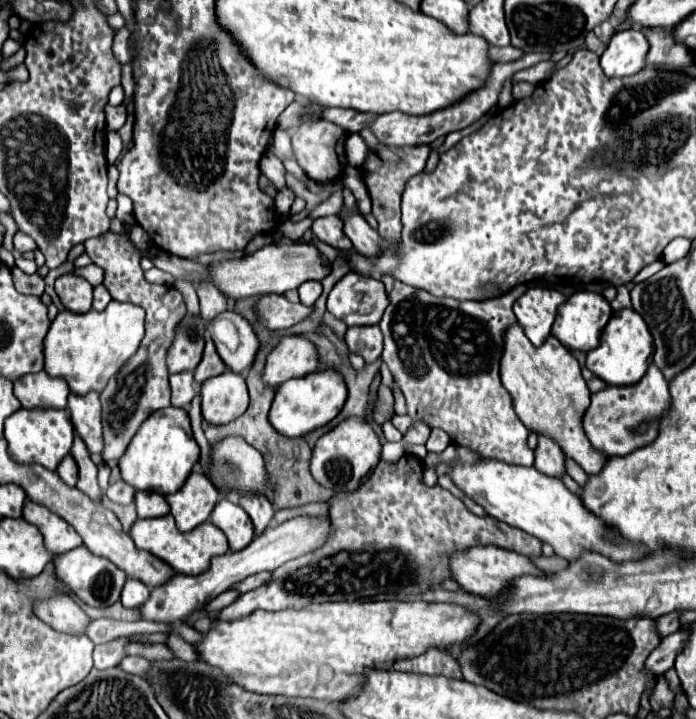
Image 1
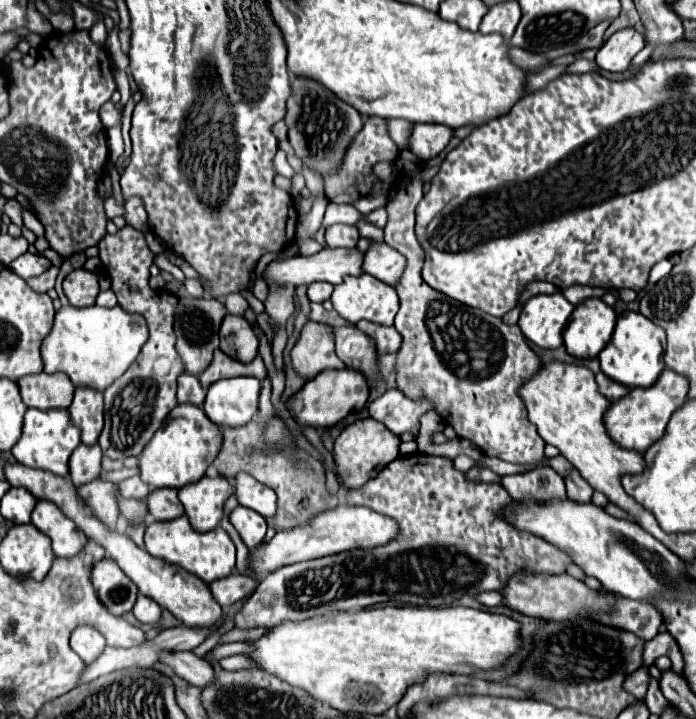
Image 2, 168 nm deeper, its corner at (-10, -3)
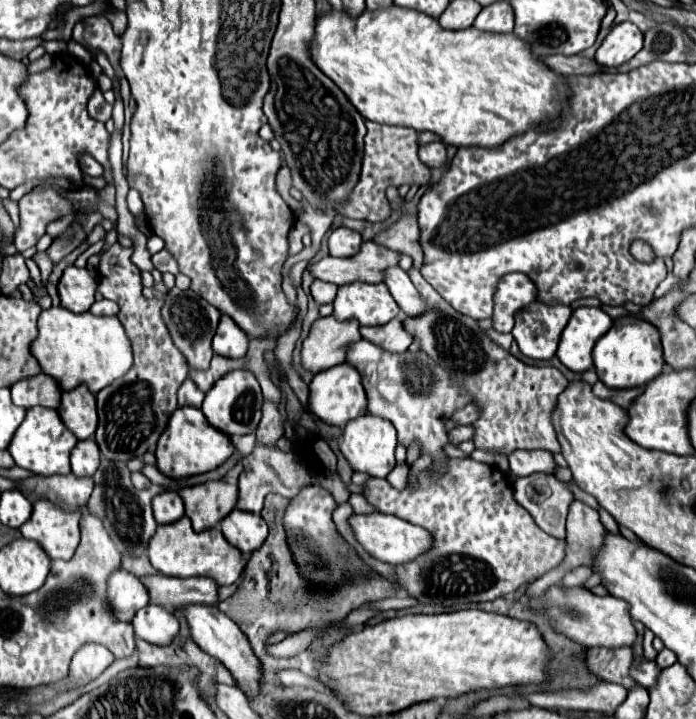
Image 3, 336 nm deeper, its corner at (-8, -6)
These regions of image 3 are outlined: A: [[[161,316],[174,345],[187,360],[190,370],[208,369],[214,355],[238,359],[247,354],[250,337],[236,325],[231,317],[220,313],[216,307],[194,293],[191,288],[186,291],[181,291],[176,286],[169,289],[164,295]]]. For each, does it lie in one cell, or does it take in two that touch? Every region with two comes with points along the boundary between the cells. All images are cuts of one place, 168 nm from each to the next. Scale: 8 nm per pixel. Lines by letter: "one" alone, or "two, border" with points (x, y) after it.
A: two, border (222, 314), (218, 319), (211, 339), (211, 348), (214, 354)

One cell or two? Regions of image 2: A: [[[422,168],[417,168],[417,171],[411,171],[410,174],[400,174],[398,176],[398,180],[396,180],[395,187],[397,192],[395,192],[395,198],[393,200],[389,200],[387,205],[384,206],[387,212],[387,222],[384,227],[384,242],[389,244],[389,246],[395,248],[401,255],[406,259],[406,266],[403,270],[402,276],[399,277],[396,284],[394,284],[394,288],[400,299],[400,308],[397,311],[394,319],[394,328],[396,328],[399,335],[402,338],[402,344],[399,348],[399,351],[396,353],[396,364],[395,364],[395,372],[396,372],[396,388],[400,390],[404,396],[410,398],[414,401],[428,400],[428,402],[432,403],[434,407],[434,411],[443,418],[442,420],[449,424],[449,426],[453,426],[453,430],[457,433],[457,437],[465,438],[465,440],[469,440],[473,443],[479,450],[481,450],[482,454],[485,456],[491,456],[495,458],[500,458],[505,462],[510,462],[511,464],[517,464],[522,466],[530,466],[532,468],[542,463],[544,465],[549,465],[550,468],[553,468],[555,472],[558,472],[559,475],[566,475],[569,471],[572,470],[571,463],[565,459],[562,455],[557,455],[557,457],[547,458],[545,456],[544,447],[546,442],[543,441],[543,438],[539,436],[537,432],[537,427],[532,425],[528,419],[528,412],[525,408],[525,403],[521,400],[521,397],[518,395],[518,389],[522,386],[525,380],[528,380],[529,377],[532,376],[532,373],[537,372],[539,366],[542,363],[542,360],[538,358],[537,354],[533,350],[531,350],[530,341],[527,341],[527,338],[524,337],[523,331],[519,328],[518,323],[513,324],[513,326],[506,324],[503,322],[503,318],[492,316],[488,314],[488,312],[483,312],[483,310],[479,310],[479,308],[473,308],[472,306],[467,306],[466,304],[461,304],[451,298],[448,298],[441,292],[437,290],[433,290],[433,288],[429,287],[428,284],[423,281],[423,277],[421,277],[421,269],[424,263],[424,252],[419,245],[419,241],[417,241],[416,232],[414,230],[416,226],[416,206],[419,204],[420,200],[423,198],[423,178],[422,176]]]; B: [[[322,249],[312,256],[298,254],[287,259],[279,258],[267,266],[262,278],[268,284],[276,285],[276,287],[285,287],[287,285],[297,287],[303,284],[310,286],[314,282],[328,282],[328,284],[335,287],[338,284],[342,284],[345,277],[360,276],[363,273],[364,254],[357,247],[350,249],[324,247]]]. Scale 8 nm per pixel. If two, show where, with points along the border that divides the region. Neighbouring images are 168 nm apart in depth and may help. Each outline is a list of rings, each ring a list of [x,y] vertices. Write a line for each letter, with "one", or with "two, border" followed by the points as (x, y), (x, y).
A: one
B: one

